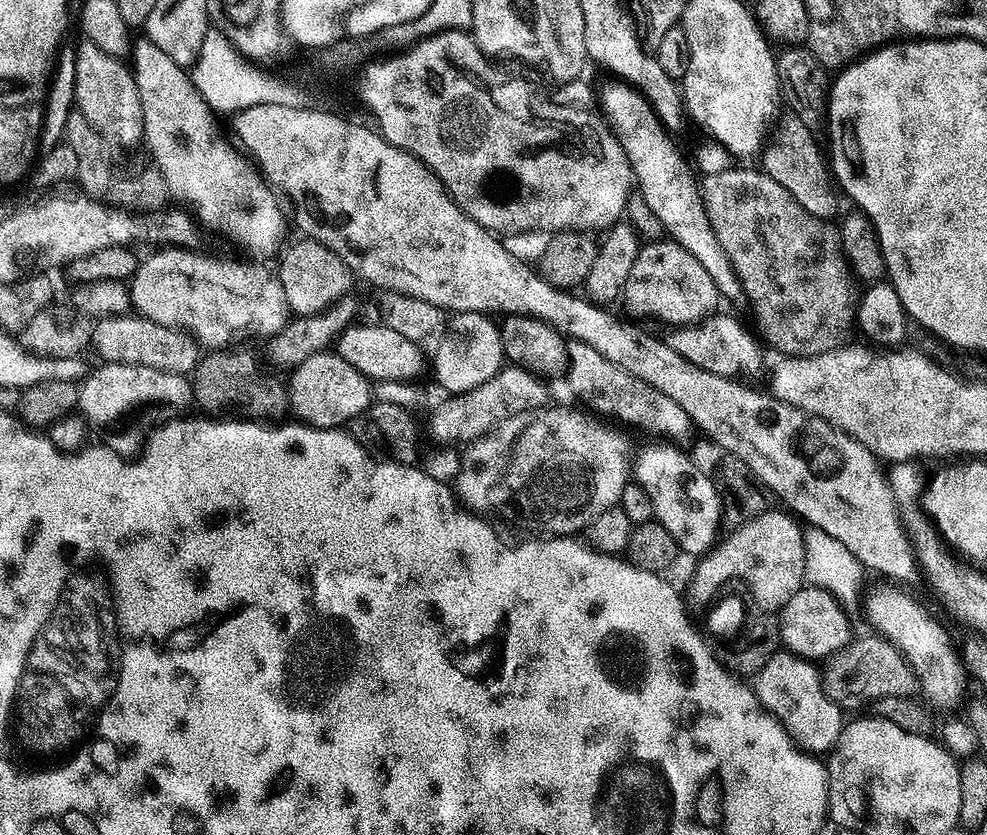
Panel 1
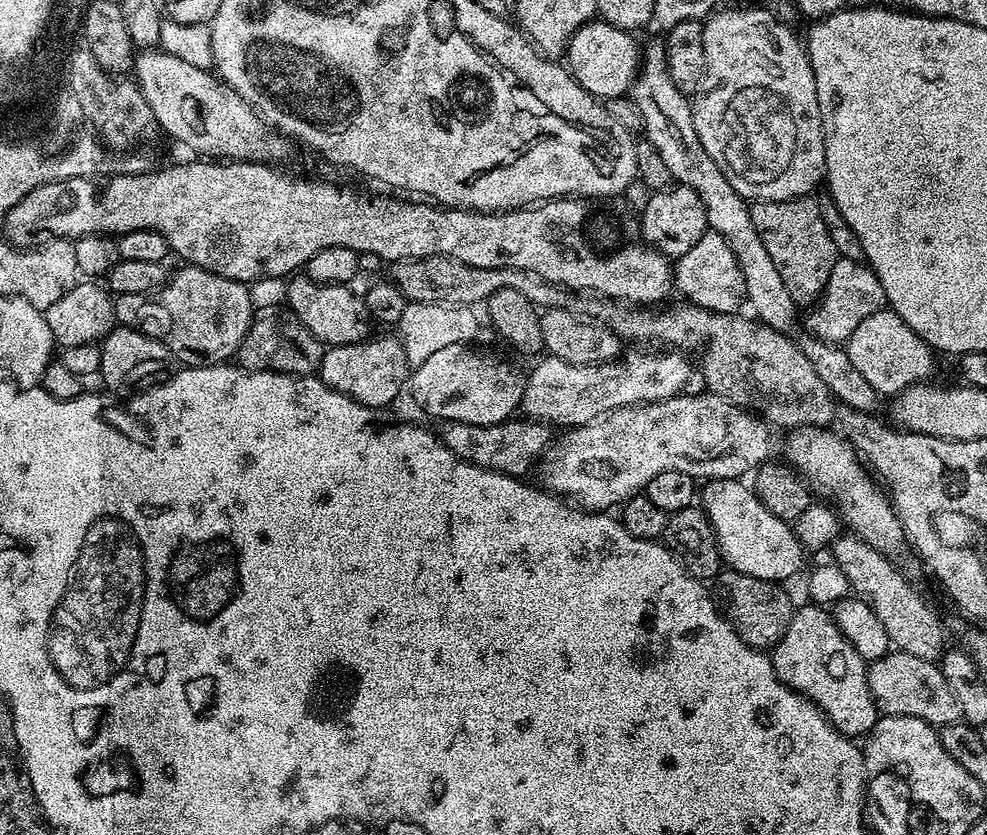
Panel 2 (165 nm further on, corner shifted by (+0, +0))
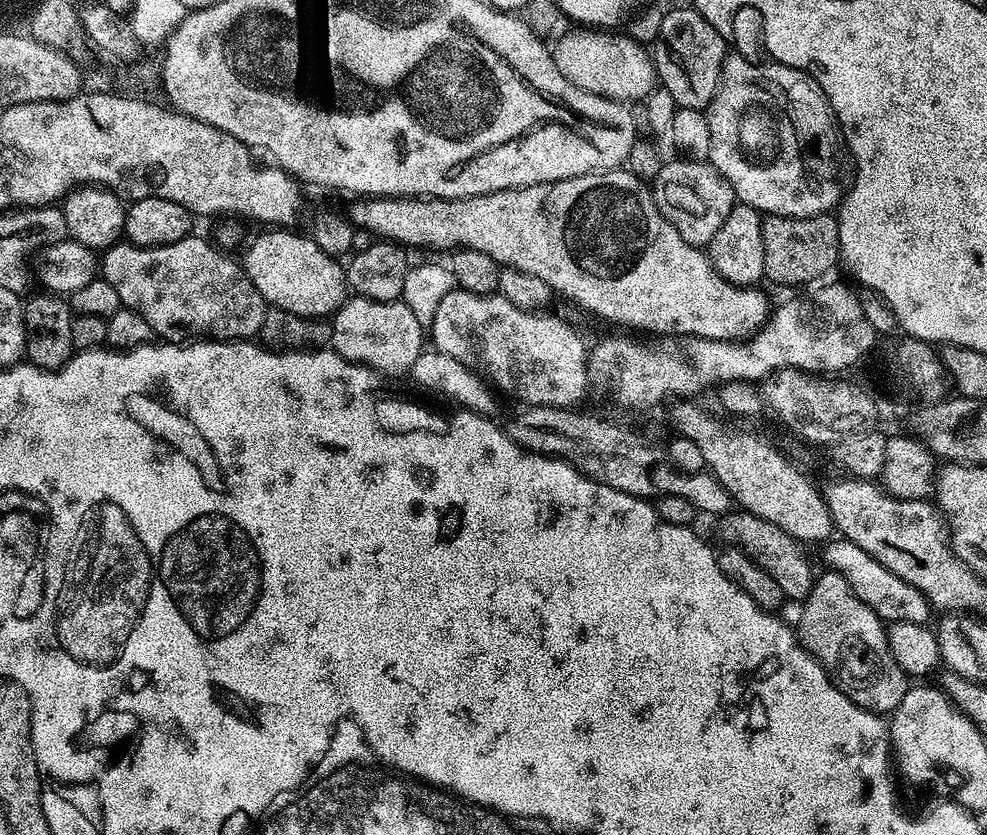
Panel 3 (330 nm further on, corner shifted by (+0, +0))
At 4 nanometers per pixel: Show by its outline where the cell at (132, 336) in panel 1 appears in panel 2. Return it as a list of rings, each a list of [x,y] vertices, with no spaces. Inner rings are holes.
[[[180,266],[163,285],[164,308],[152,294],[135,292],[116,296],[116,324],[162,338],[181,365],[201,368],[223,364],[235,357],[252,325],[254,303],[248,291],[249,285],[238,280],[227,280],[210,270]]]

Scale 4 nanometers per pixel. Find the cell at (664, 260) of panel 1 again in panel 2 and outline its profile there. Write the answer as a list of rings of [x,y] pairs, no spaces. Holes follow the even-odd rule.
[[[707,231],[686,254],[682,254],[672,268],[672,282],[675,291],[685,296],[689,305],[705,308],[711,312],[727,312],[736,314],[745,303],[744,279],[742,270],[730,250],[730,246],[722,238],[722,234]]]

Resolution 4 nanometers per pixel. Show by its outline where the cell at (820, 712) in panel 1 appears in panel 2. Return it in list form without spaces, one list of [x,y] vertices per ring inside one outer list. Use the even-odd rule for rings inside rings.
[[[807,602],[795,609],[790,618],[790,626],[786,626],[786,634],[771,649],[772,665],[783,684],[801,692],[809,700],[813,700],[819,706],[824,717],[836,727],[843,736],[849,738],[863,738],[869,730],[876,725],[878,709],[874,698],[870,694],[868,685],[868,664],[864,657],[858,654],[853,644],[840,633],[836,625],[833,613],[827,607],[815,602]]]

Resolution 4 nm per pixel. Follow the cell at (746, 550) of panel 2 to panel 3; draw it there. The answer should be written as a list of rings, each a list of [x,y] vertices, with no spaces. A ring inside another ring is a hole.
[[[832,538],[823,545],[824,560],[829,569],[833,572],[840,572],[846,582],[850,582],[850,590],[859,600],[866,602],[878,618],[888,624],[897,624],[898,622],[914,622],[915,624],[928,624],[928,612],[930,605],[927,598],[921,592],[914,590],[910,582],[902,582],[898,574],[890,574],[882,562],[878,562],[866,550],[862,550],[854,542],[843,538]]]

